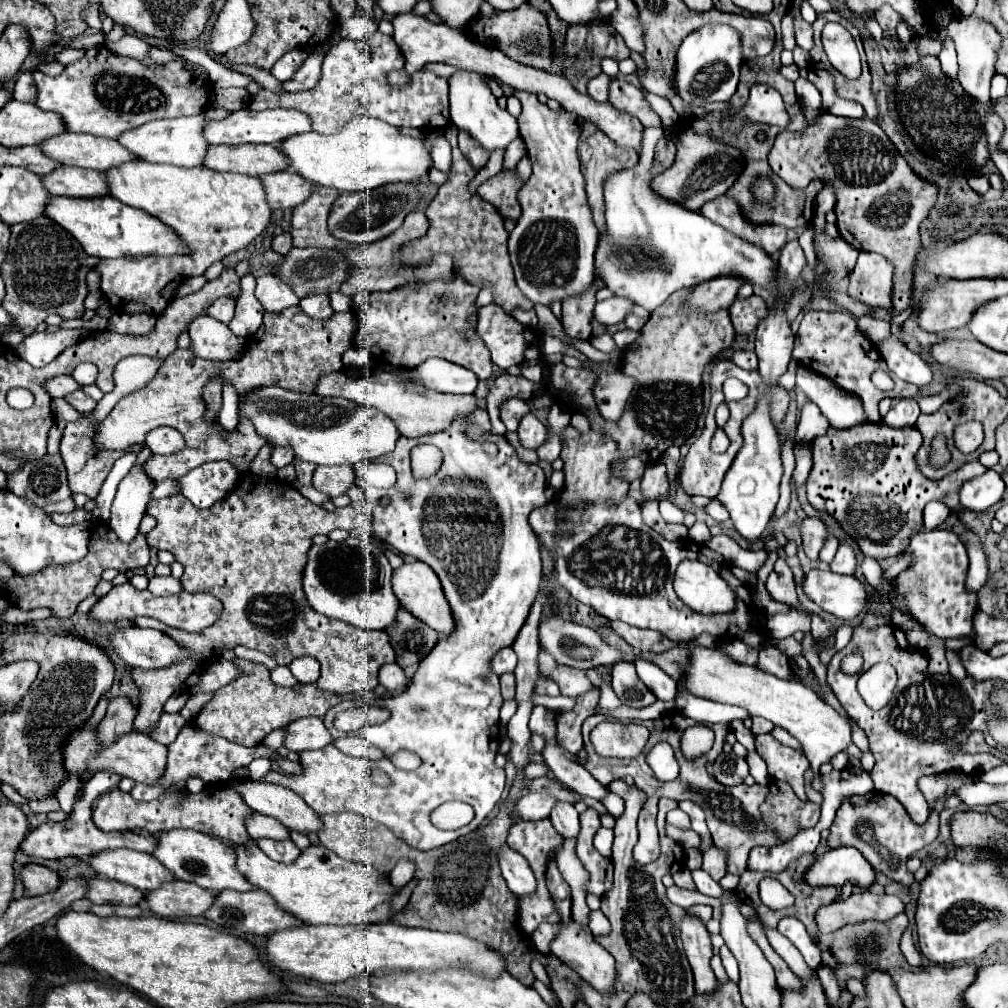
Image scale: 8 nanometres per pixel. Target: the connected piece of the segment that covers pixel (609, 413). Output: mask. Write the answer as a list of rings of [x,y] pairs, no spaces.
[[[619,368],[607,374],[599,374],[599,382],[593,388],[593,394],[601,416],[607,420],[619,420],[625,408],[625,400],[631,394],[633,386],[635,386],[635,380],[631,380],[629,376],[623,376]]]

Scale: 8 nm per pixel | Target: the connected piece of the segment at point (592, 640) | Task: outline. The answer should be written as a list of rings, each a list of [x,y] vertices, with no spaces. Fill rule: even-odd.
[[[553,618],[553,620],[541,620],[539,626],[539,640],[541,646],[563,666],[571,666],[571,668],[579,668],[579,670],[589,670],[595,666],[613,666],[617,662],[625,662],[631,658],[625,658],[623,652],[611,644],[607,644],[593,628],[583,626],[583,624],[575,624],[571,620],[563,620],[563,618]]]

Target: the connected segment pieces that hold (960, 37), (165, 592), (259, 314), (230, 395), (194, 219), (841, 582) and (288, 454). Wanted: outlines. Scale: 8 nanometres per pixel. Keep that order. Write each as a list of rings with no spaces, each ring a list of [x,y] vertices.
[[[971,16],[967,20],[955,20],[953,24],[947,26],[947,32],[953,38],[957,54],[959,54],[959,82],[961,82],[963,90],[969,96],[973,96],[975,100],[987,104],[989,82],[995,74],[995,58],[997,58],[997,50],[1001,46],[1001,36],[999,36],[997,28],[989,20]]]
[[[153,576],[149,578],[149,592],[155,594],[155,596],[171,596],[171,594],[179,594],[183,588],[181,588],[181,582],[173,576]]]
[[[247,274],[241,278],[241,296],[237,298],[237,308],[235,308],[235,316],[229,322],[229,328],[235,336],[243,336],[249,338],[253,336],[259,326],[261,326],[261,318],[263,318],[263,306],[259,304],[259,300],[255,298],[255,276]]]
[[[225,384],[223,386],[223,408],[219,412],[219,424],[227,430],[233,430],[239,422],[239,416],[237,416],[237,396],[235,396],[235,388],[231,388],[231,384]]]
[[[135,160],[107,172],[111,196],[127,206],[141,208],[167,226],[171,226],[191,246],[191,256],[151,256],[151,258],[119,258],[101,260],[99,288],[117,312],[161,316],[175,298],[179,284],[185,278],[203,274],[213,262],[245,248],[253,242],[271,220],[271,206],[265,198],[265,188],[259,176],[215,172],[205,166],[179,168]]]
[[[811,570],[805,576],[803,590],[817,606],[845,622],[869,610],[871,604],[863,582],[855,576],[835,574],[831,570]]]
[[[273,446],[273,456],[271,456],[271,462],[277,466],[277,468],[285,468],[287,464],[293,462],[293,450],[287,446]]]

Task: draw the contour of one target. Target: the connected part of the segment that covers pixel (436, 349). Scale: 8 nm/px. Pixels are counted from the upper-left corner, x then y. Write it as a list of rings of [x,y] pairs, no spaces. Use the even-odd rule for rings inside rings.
[[[457,274],[453,276],[451,284],[433,282],[421,288],[357,294],[353,302],[357,304],[365,320],[355,336],[355,346],[365,348],[371,354],[371,360],[375,358],[377,364],[383,362],[395,368],[415,368],[415,364],[437,356],[473,370],[479,380],[487,380],[491,376],[493,362],[489,358],[489,350],[475,334],[477,294],[479,288],[463,282]],[[461,332],[465,332],[469,340],[459,338]]]

